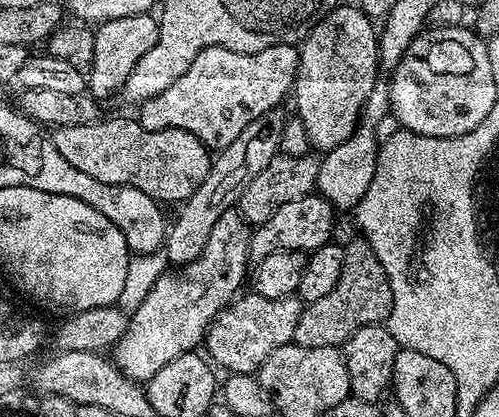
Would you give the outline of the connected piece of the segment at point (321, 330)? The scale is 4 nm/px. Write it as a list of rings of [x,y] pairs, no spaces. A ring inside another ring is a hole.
[[[363,238],[355,239],[343,245],[344,261],[342,274],[338,274],[338,286],[334,286],[330,294],[318,298],[318,302],[303,309],[293,336],[293,341],[298,346],[335,348],[343,345],[362,326],[384,324],[391,314],[390,278],[386,278],[386,270],[382,270],[382,262],[378,262],[368,241]]]

